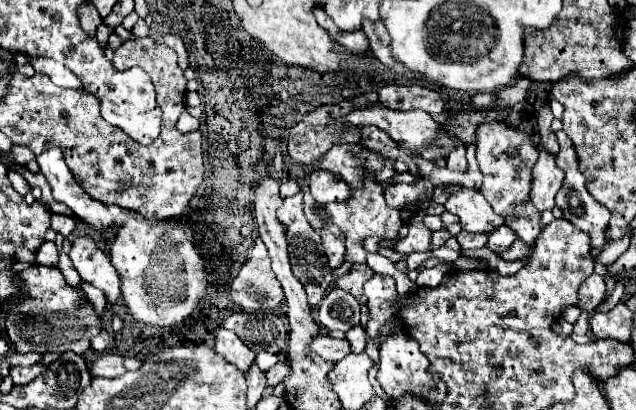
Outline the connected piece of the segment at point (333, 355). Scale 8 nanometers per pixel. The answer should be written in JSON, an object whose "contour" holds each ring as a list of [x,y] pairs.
{"contour":[[[317,334],[317,338],[311,340],[309,350],[311,350],[313,354],[321,356],[323,360],[337,362],[337,360],[341,360],[343,356],[349,354],[349,342],[347,342],[347,340],[329,338],[327,334]]]}

